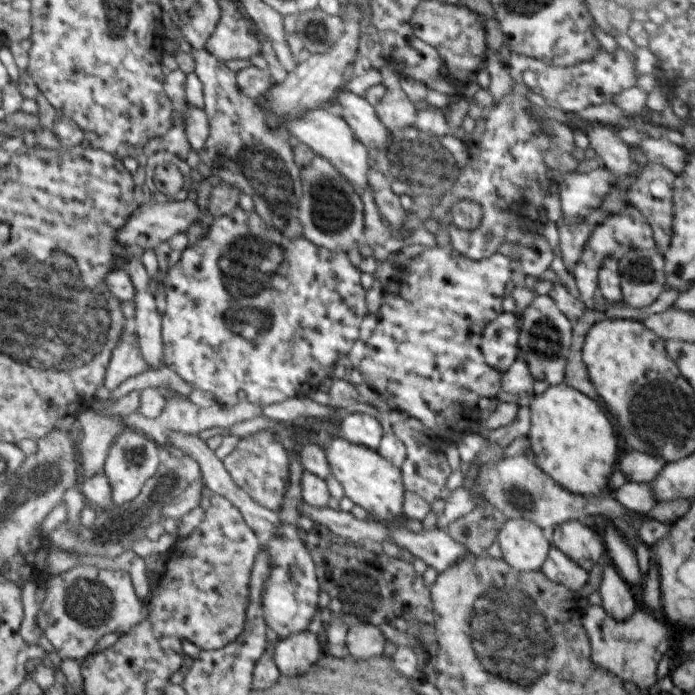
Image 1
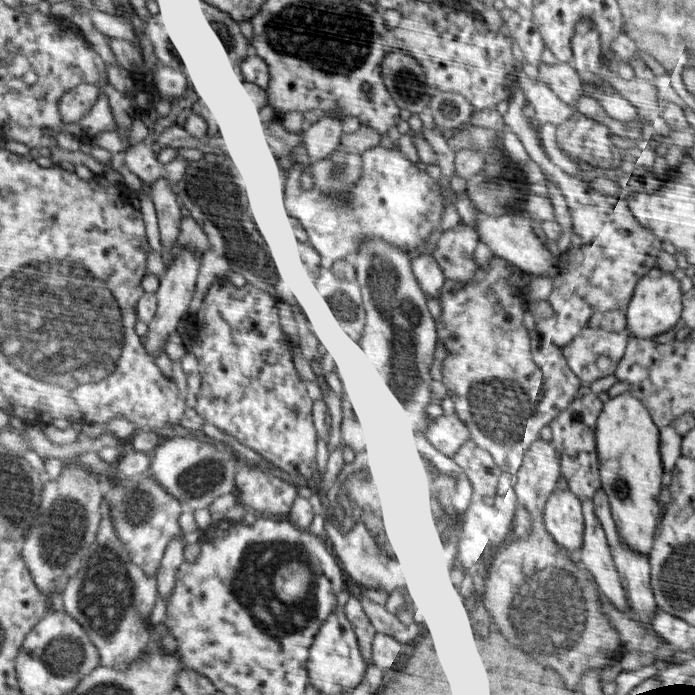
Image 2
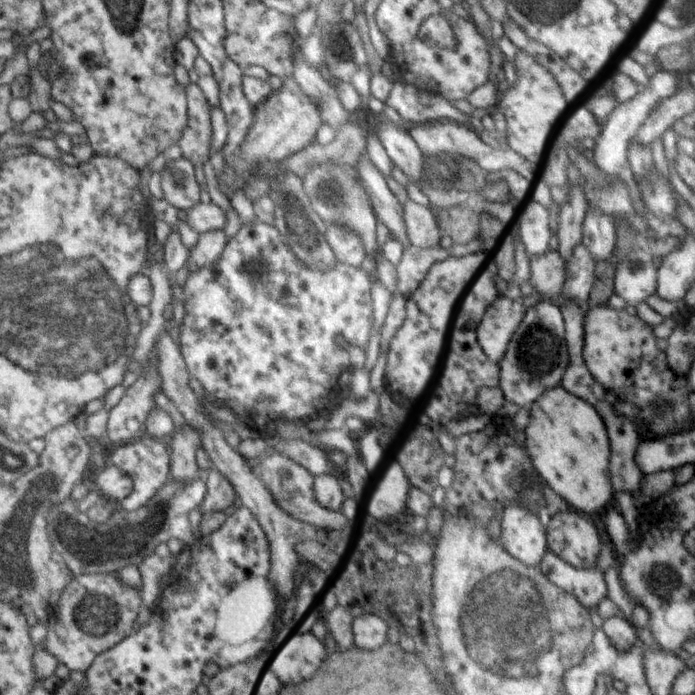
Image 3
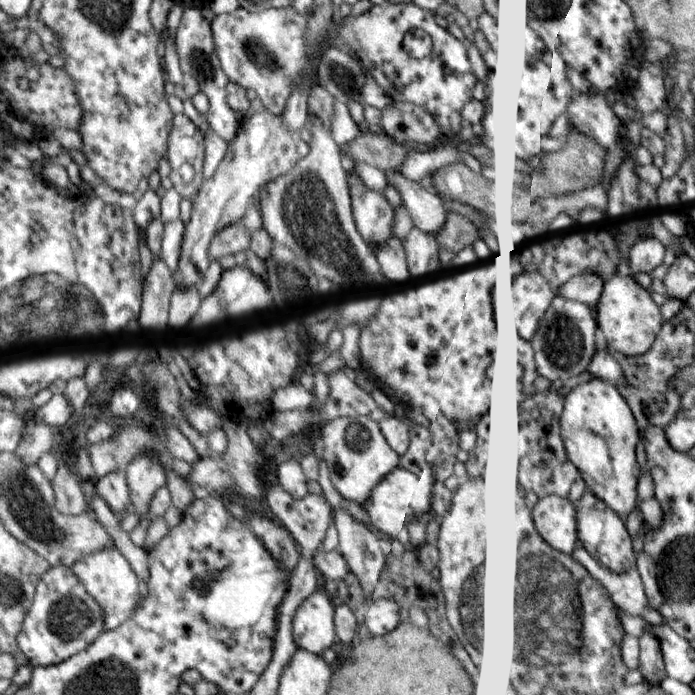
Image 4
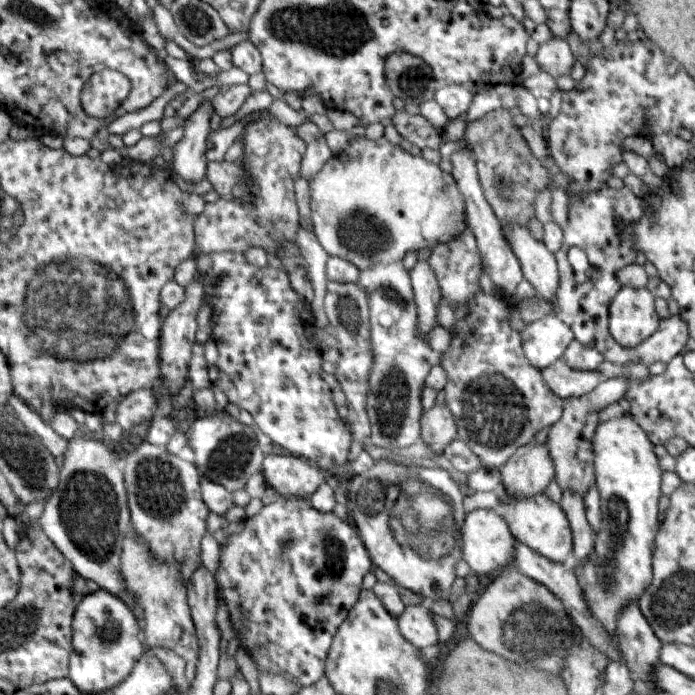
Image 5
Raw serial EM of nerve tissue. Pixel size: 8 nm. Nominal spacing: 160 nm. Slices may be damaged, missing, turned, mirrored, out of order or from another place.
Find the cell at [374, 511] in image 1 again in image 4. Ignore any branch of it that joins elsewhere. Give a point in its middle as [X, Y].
[398, 506]

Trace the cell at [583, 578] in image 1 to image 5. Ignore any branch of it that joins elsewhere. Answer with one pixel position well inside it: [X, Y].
[687, 660]

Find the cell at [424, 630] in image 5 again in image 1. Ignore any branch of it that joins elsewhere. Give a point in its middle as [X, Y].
[364, 642]

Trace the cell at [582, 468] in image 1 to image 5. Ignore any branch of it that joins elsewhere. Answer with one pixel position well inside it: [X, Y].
[629, 477]

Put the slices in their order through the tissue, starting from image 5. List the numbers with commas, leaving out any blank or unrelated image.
5, 2, 4, 3, 1

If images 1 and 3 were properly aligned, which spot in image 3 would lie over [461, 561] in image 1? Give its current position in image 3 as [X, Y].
[449, 554]

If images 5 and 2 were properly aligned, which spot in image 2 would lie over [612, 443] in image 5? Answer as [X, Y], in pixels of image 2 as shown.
[627, 427]

